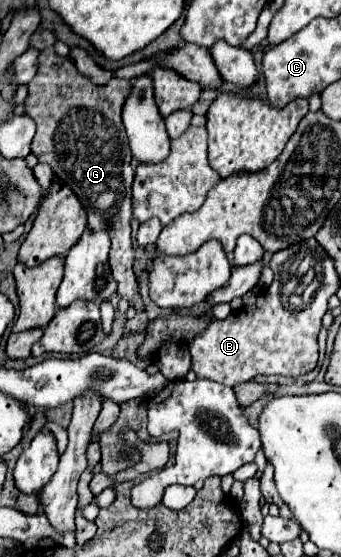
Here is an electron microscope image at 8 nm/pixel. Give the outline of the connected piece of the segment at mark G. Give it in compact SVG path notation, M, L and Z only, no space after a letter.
M44 48L38 56L38 72L28 82L24 110L38 126L32 140L32 154L38 162L52 166L54 174L78 196L88 214L88 228L92 232L106 230L110 234L110 268L118 282L120 298L126 298L140 312L144 304L132 270L134 250L130 238L134 170L130 166L132 154L120 118L128 88L130 82L122 78L112 78L102 88L94 86L86 76L80 76L72 60L60 58L54 48Z

